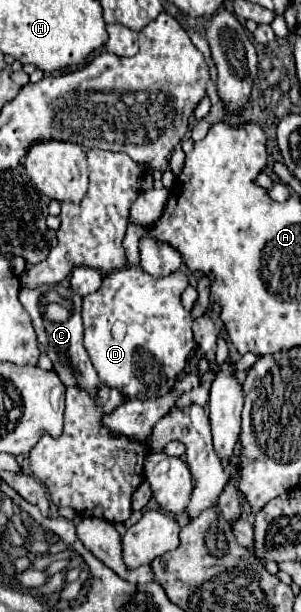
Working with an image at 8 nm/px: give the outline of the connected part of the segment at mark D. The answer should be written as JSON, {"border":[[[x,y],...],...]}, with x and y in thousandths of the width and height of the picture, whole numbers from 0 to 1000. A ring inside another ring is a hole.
{"border":[[[405,438],[359,451],[346,451],[326,477],[279,484],[272,523],[279,523],[279,569],[299,578],[299,588],[332,614],[332,621],[392,634],[419,644],[419,650],[485,654],[492,647],[551,644],[605,601],[618,598],[625,578],[645,569],[638,552],[638,516],[611,507],[598,493],[598,480],[625,467],[625,454],[611,444],[571,444],[545,454],[505,454],[472,438]]]}

